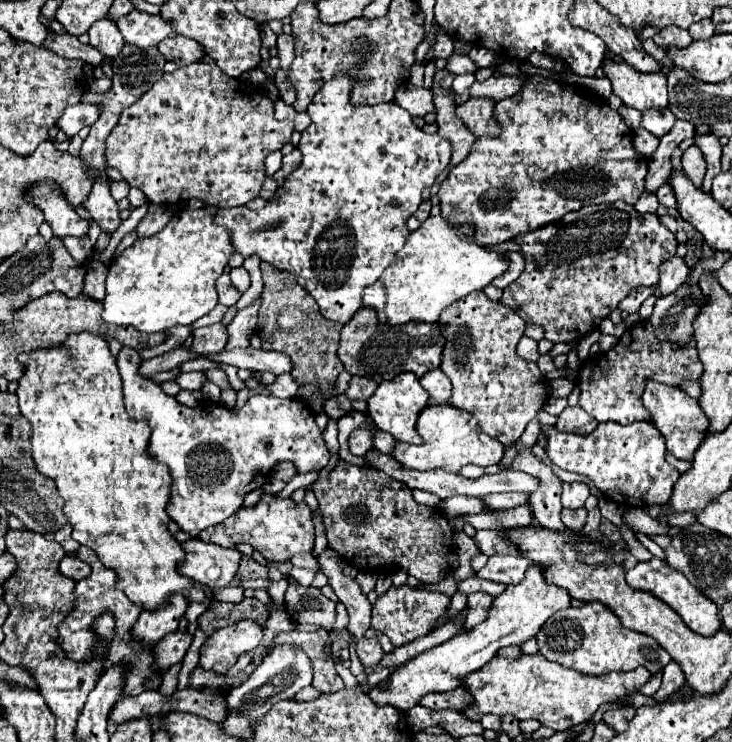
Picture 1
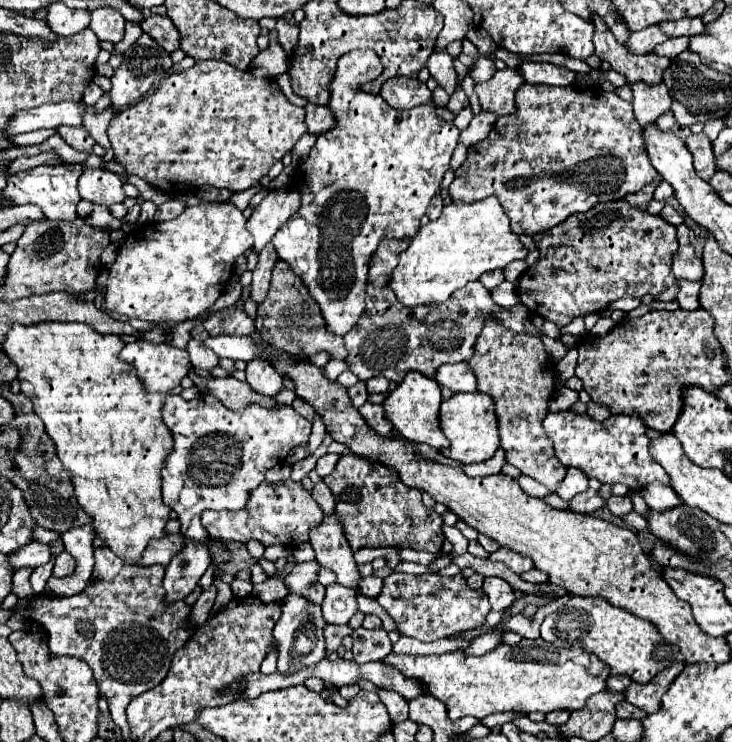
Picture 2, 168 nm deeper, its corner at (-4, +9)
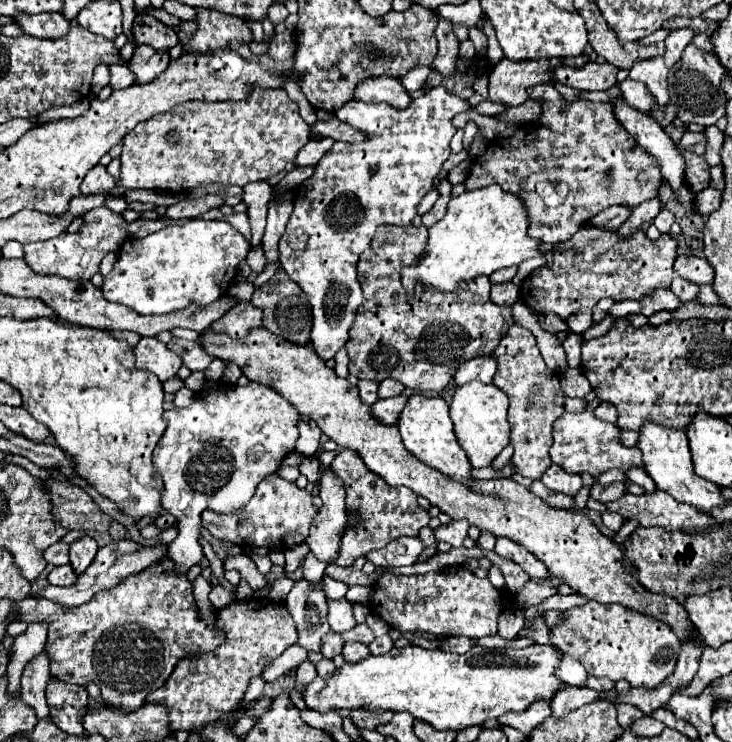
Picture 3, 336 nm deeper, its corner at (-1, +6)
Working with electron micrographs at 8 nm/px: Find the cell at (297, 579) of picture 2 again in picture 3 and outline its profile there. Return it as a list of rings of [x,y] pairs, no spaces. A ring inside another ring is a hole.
[[[310,552],[310,554],[304,558],[304,564],[302,564],[304,578],[310,580],[310,582],[314,582],[314,584],[318,584],[318,582],[322,580],[322,576],[324,576],[324,568],[326,568],[326,566],[328,566],[326,562],[318,560],[318,558]]]

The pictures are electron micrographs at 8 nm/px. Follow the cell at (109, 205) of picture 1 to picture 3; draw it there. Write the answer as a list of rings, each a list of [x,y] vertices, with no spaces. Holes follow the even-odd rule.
[[[94,166],[88,174],[86,174],[86,178],[84,178],[84,182],[82,182],[82,192],[84,194],[94,194],[94,192],[108,192],[108,190],[112,190],[114,188],[114,184],[116,184],[116,180],[106,172],[106,168],[104,166]]]

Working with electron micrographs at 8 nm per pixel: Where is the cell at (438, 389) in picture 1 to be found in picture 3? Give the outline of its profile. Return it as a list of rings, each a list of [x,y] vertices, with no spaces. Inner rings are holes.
[[[492,354],[476,356],[476,358],[468,360],[466,364],[460,364],[454,380],[458,382],[458,386],[462,386],[466,382],[472,382],[472,380],[480,380],[480,382],[490,384],[494,374],[496,374],[496,368],[498,368],[498,362],[494,360]]]

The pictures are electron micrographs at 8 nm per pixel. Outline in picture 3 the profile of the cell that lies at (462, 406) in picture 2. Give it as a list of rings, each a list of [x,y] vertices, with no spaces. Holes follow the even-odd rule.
[[[478,380],[458,386],[450,402],[450,416],[454,422],[454,432],[468,454],[474,468],[490,466],[492,460],[510,444],[510,424],[506,420],[508,396],[494,384],[482,384]]]

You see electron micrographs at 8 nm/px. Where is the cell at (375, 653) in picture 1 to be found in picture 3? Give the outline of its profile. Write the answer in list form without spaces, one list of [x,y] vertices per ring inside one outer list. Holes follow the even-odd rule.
[[[346,642],[344,648],[342,648],[342,656],[346,662],[354,664],[356,660],[362,660],[364,656],[370,656],[368,652],[368,646],[366,644],[360,644],[360,642]]]

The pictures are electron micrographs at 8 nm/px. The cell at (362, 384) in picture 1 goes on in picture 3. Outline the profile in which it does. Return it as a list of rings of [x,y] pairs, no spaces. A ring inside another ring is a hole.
[[[386,378],[386,380],[380,382],[380,390],[378,390],[378,394],[380,394],[380,398],[392,398],[392,396],[400,396],[404,390],[406,390],[404,384],[398,384],[396,380]]]

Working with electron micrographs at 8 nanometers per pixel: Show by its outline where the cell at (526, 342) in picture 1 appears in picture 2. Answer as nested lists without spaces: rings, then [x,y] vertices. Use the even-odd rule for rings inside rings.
[[[383,241],[381,249],[373,253],[373,261],[369,267],[369,285],[367,285],[367,309],[363,311],[357,325],[343,337],[345,347],[349,351],[347,365],[361,379],[367,381],[371,377],[387,377],[397,383],[403,381],[407,371],[421,371],[427,377],[435,377],[435,371],[443,363],[459,363],[465,357],[473,355],[473,345],[477,335],[481,333],[481,325],[489,313],[497,313],[501,321],[509,325],[513,331],[529,331],[539,335],[535,325],[529,321],[529,311],[519,303],[513,309],[503,309],[493,303],[491,293],[479,283],[473,281],[465,289],[457,291],[443,305],[405,309],[387,287],[389,273],[397,265],[397,255],[409,245],[409,241]]]

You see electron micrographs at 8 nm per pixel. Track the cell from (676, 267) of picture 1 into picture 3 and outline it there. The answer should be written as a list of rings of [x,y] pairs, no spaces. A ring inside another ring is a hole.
[[[678,256],[676,258],[676,264],[674,264],[674,270],[678,276],[698,284],[698,286],[704,286],[704,284],[710,284],[714,280],[714,270],[712,266],[702,260],[702,258],[696,258],[696,256]]]

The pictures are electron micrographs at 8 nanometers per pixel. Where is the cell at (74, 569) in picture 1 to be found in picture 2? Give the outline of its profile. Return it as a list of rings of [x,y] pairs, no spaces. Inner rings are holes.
[[[63,551],[57,559],[55,559],[55,567],[53,567],[53,577],[67,577],[67,575],[71,575],[73,571],[75,571],[75,567],[77,567],[77,563],[75,563],[75,559],[67,553],[67,551]]]

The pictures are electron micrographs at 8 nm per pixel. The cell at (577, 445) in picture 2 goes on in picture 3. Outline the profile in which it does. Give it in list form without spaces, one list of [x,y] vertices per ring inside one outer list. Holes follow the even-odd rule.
[[[564,412],[556,422],[552,430],[554,444],[550,448],[550,460],[564,468],[566,472],[572,474],[582,474],[590,472],[594,478],[598,478],[602,472],[610,468],[620,468],[628,470],[630,466],[640,466],[642,468],[642,454],[638,448],[624,448],[620,444],[620,428],[616,424],[598,420],[594,412],[580,412],[580,414],[570,414]]]

